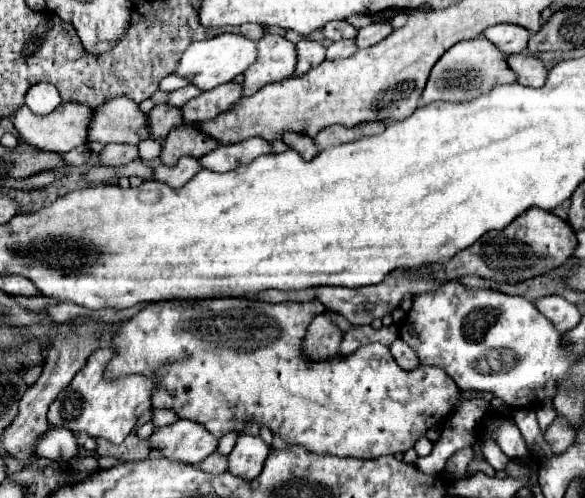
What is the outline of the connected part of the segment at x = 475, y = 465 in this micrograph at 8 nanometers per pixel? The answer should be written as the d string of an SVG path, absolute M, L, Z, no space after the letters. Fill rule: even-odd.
M472 458L468 464L468 474L472 476L476 472L484 472L487 476L495 475L495 470L484 459Z

